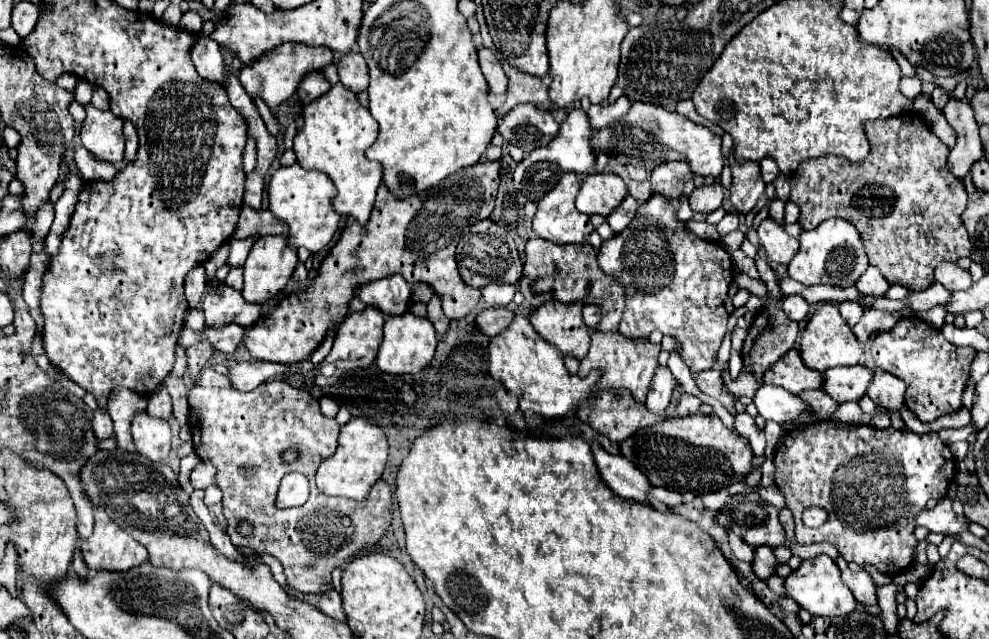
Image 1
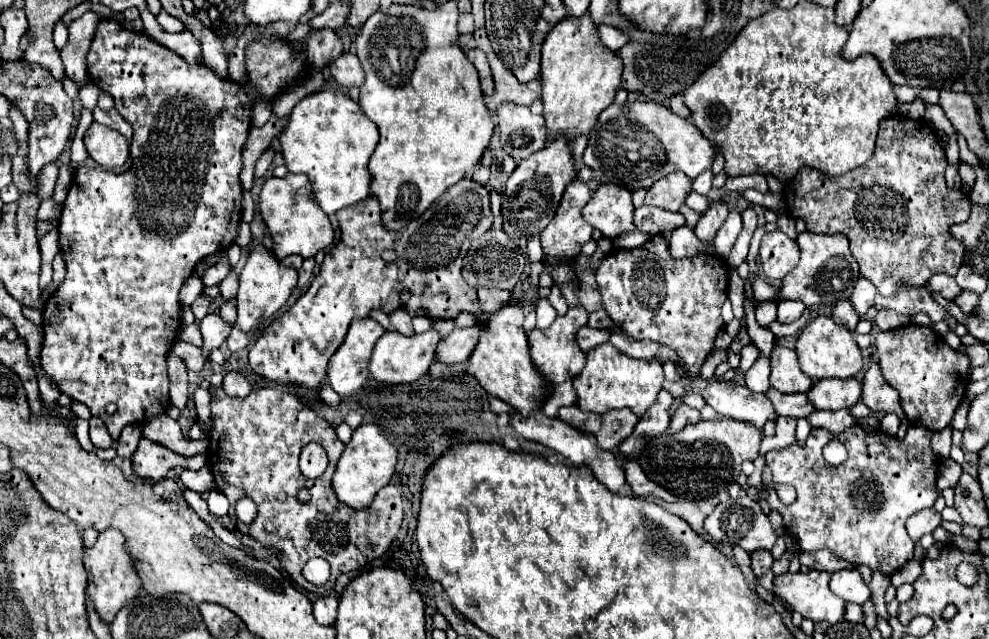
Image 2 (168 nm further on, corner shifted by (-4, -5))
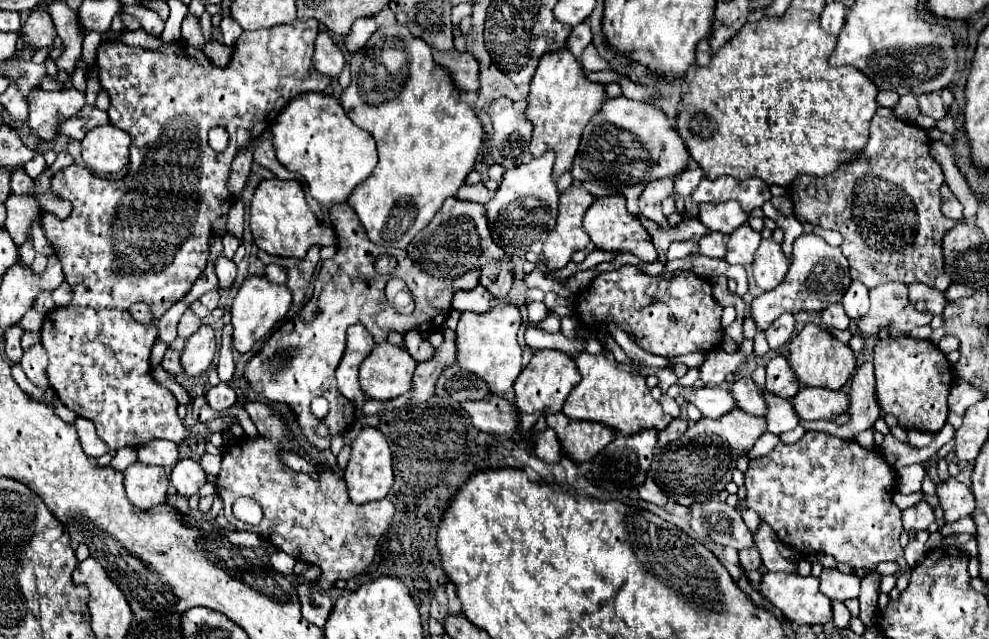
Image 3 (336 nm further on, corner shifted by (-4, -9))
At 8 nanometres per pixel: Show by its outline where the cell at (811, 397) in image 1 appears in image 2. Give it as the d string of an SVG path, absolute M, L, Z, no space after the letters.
M768 389L766 395L772 399L778 415L786 415L786 417L796 417L798 419L798 417L808 417L810 413L816 411L816 407L810 403L810 399L806 395L802 395L802 393L782 395L778 391Z

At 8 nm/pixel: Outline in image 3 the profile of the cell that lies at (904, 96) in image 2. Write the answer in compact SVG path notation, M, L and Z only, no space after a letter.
M880 91L880 93L876 95L876 103L878 103L880 107L892 107L892 105L898 103L898 95L896 95L894 91Z

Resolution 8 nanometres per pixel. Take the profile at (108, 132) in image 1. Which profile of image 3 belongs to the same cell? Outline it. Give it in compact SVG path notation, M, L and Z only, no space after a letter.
M114 125L94 127L82 139L82 159L96 173L118 173L128 163L130 141L132 137Z

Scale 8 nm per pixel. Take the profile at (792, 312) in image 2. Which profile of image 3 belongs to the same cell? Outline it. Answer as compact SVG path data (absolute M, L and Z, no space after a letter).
M790 313L780 315L768 329L766 329L766 341L772 351L780 349L784 343L790 341L794 333L794 317Z

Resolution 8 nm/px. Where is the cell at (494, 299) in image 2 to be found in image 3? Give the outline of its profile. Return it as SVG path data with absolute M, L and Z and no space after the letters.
M476 285L474 289L468 291L456 291L452 297L452 309L458 311L468 309L474 313L484 313L490 309L490 293L482 285Z

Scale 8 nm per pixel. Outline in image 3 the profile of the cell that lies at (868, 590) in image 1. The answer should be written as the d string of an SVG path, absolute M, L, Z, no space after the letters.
M824 569L820 575L820 591L832 601L854 599L860 593L860 579L840 573L838 569Z

